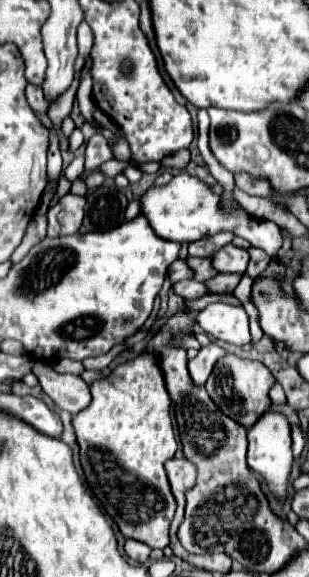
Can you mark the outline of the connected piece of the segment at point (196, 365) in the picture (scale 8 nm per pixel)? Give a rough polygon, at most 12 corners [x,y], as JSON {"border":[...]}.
{"border":[[209,344],[189,360],[195,384],[207,382],[215,362],[225,350]]}

